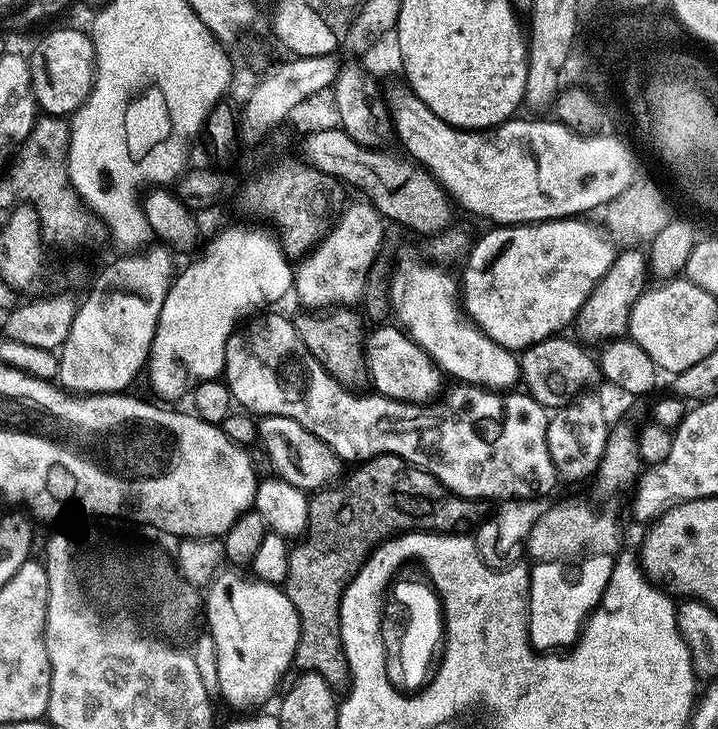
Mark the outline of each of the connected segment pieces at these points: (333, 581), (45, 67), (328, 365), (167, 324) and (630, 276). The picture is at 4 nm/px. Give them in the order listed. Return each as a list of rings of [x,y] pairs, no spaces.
[[[394,454],[371,456],[353,468],[356,469],[349,476],[347,473],[339,482],[319,489],[309,499],[308,529],[303,539],[293,543],[288,549],[288,569],[282,583],[283,590],[290,602],[294,602],[294,610],[298,610],[300,619],[295,663],[301,664],[299,667],[305,672],[322,674],[322,678],[326,678],[326,682],[333,686],[347,685],[350,680],[340,629],[342,594],[370,553],[383,540],[389,540],[402,532],[460,532],[467,529],[464,527],[475,518],[477,508],[473,501],[455,496],[426,470],[416,468]]]
[[[61,26],[37,39],[28,61],[32,92],[37,107],[45,115],[70,116],[89,98],[96,76],[96,51],[91,35]]]
[[[337,306],[325,312],[304,310],[301,313],[294,316],[292,321],[303,345],[340,384],[351,388],[361,387],[360,384],[367,379],[364,362],[366,320],[363,313],[348,306]]]
[[[232,224],[224,228],[204,248],[197,260],[192,260],[184,269],[175,273],[169,286],[161,313],[158,315],[152,351],[146,363],[148,384],[161,396],[164,402],[176,402],[180,395],[201,384],[203,380],[223,377],[226,360],[226,342],[237,331],[236,320],[243,321],[259,313],[267,304],[276,304],[294,288],[294,264],[284,252],[279,239],[264,228],[243,228]]]
[[[625,247],[617,251],[616,261],[610,266],[594,290],[590,298],[582,306],[574,321],[575,335],[589,345],[599,345],[601,342],[623,337],[628,331],[628,319],[634,302],[650,284],[650,260],[647,255],[640,253],[639,247]]]

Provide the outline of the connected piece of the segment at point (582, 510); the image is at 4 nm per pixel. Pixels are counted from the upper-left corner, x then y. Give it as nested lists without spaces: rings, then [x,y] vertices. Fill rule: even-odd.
[[[560,504],[546,511],[534,524],[529,525],[528,536],[525,539],[527,555],[535,561],[546,560],[570,560],[568,558],[581,557],[582,555],[615,555],[620,544],[620,524],[617,518],[610,512],[596,510],[584,504]]]

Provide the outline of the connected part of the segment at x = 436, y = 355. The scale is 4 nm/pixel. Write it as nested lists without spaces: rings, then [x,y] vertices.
[[[404,256],[392,272],[392,289],[387,289],[386,296],[394,309],[395,323],[440,367],[445,377],[453,376],[453,381],[489,390],[515,389],[521,383],[517,353],[498,346],[465,313],[457,277],[455,280],[447,267],[424,260]]]

